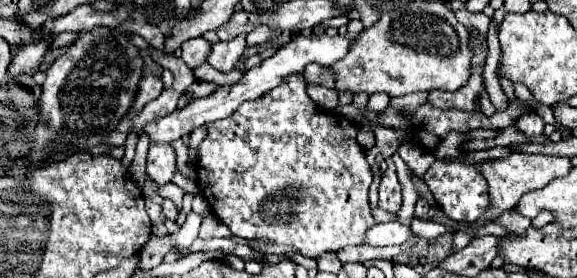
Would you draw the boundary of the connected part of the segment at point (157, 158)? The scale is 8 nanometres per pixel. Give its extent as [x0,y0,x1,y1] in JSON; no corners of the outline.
[147,145,175,187]

